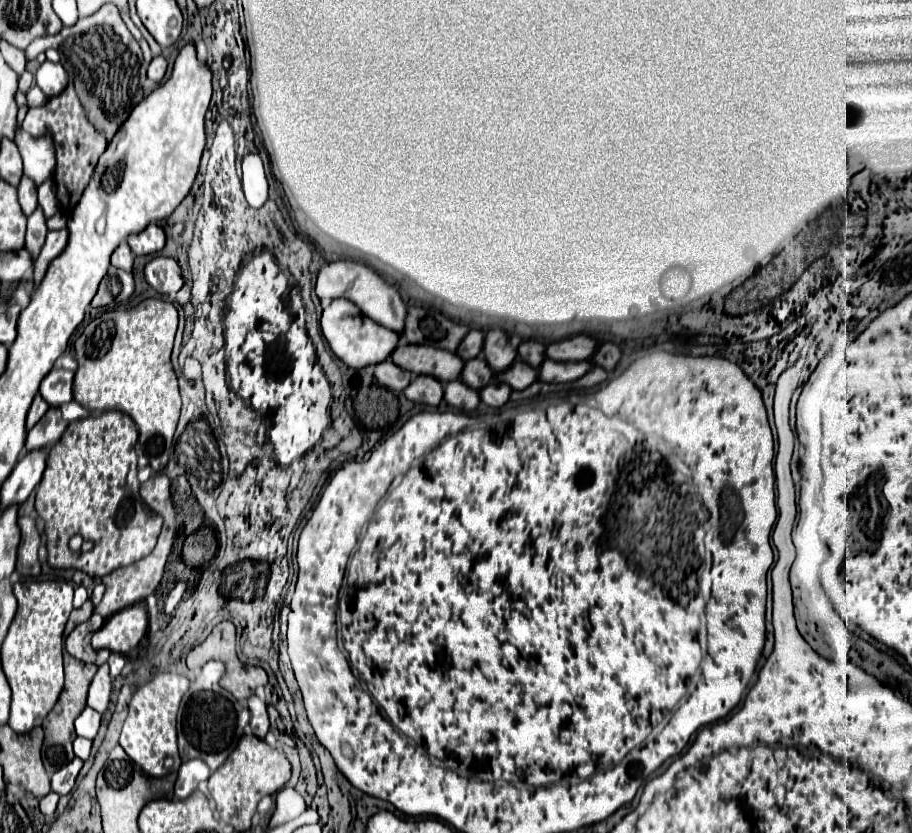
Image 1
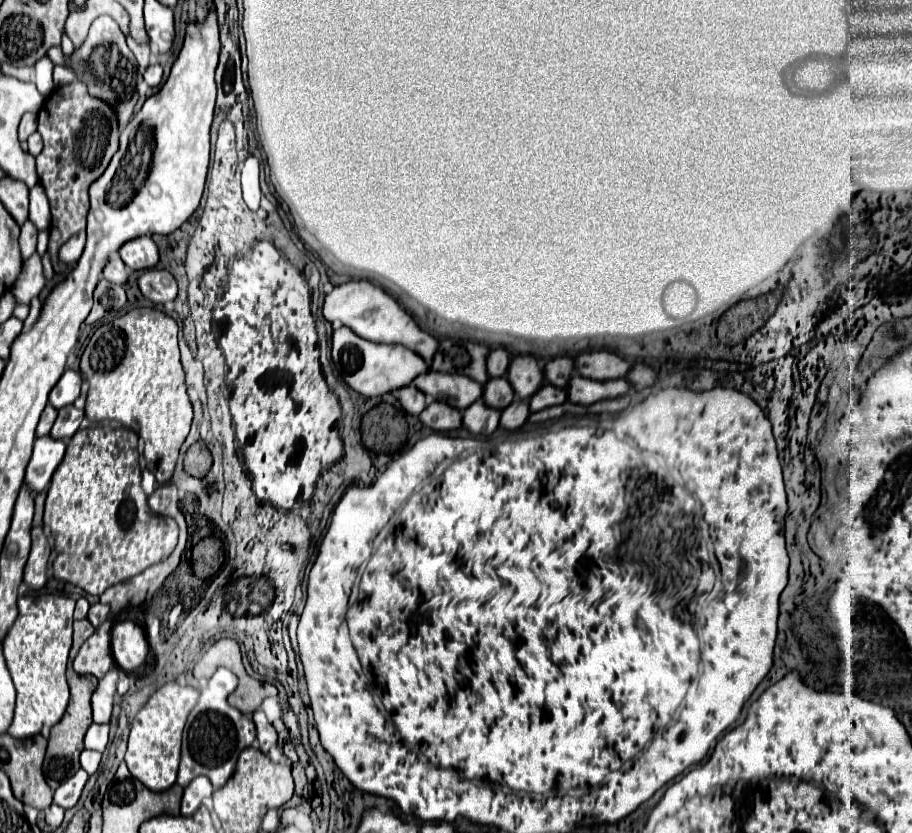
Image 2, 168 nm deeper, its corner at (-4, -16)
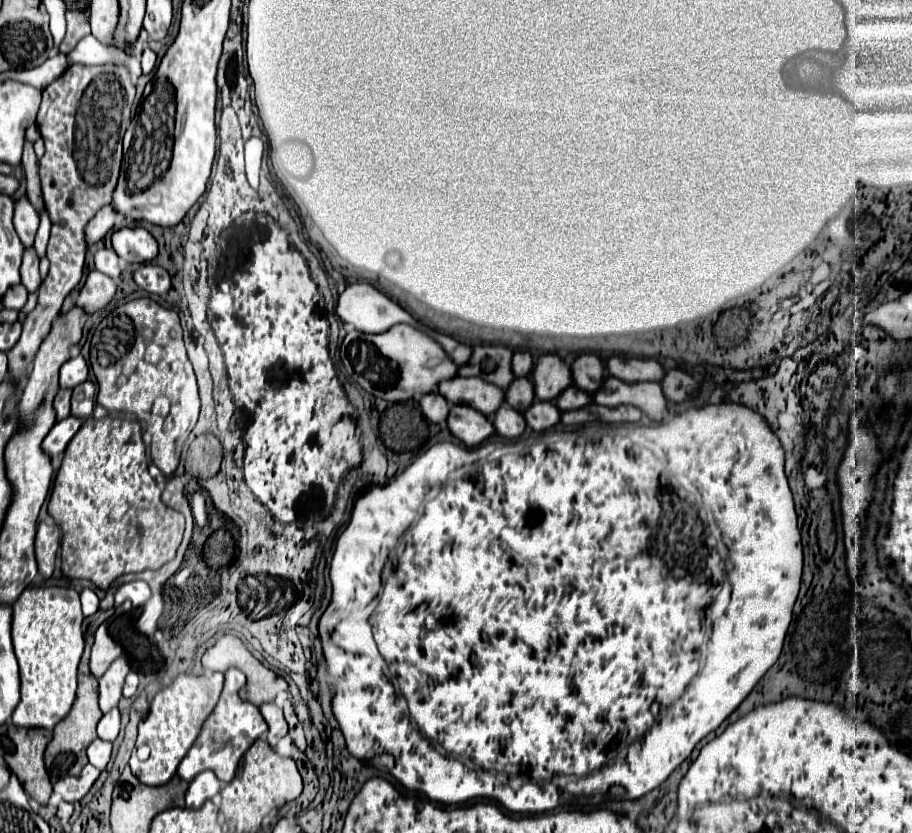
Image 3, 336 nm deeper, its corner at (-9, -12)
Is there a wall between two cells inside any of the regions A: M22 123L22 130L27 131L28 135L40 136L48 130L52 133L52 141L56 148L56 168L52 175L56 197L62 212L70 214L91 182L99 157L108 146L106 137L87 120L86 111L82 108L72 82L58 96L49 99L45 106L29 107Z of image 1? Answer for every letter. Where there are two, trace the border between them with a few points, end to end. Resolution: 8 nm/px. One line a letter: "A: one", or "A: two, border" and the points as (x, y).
A: one

